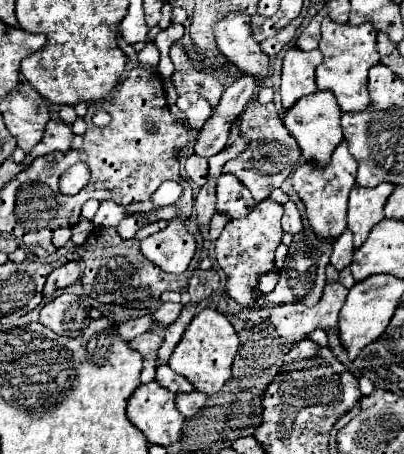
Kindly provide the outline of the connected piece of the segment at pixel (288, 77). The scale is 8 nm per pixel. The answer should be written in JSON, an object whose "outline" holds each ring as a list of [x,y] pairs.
{"outline":[[[289,48],[283,58],[281,76],[281,98],[283,108],[291,108],[295,100],[317,92],[315,68],[321,64],[321,50],[303,52],[299,48]]]}

